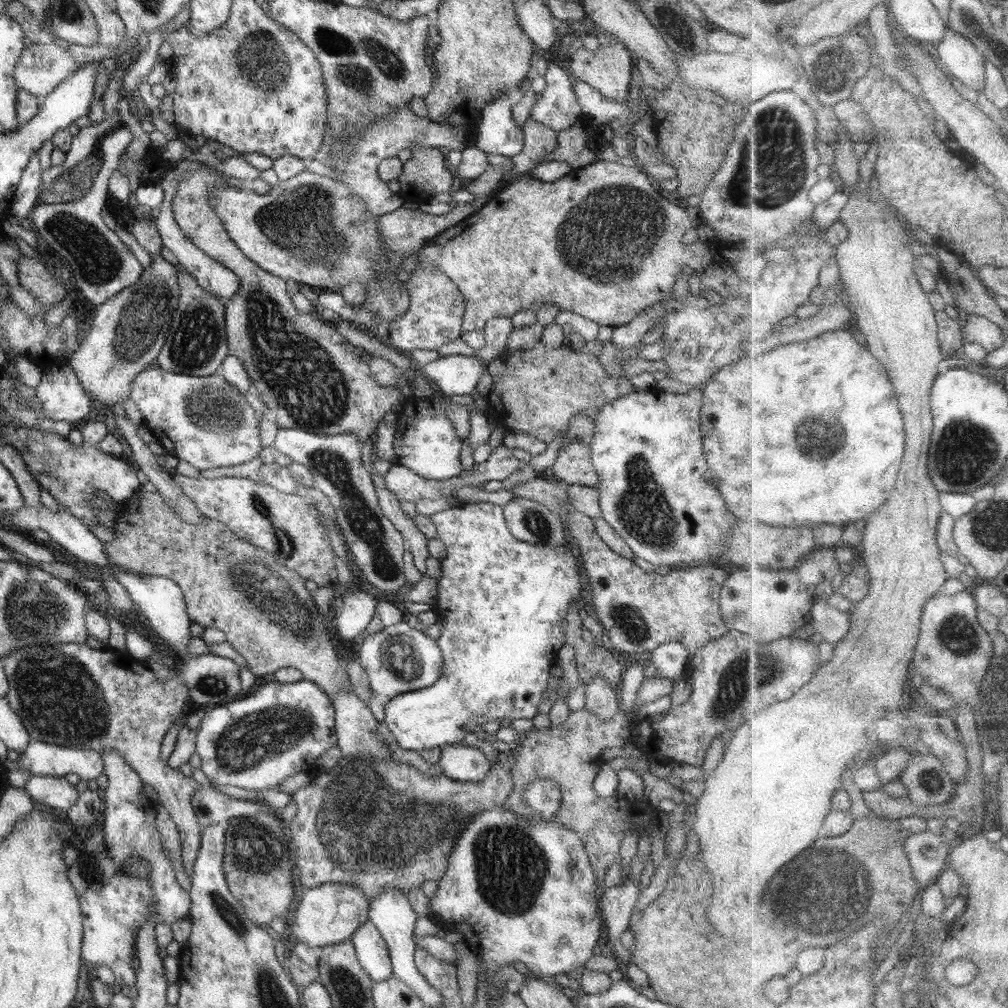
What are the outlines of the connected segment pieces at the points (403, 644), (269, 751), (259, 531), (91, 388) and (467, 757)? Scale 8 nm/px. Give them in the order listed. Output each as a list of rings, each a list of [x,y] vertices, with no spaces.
[[[406,620],[371,636],[365,635],[355,645],[355,654],[368,675],[370,688],[385,699],[432,686],[440,678],[444,666],[437,641],[412,628]]]
[[[302,679],[301,681],[293,683],[280,683],[279,681],[271,681],[263,686],[260,686],[254,693],[244,694],[242,698],[228,702],[224,705],[216,705],[216,707],[202,712],[202,721],[196,729],[196,754],[200,756],[202,765],[200,768],[202,772],[208,777],[212,786],[218,786],[220,789],[227,791],[234,791],[237,789],[246,789],[249,791],[266,790],[269,788],[276,788],[286,778],[306,772],[307,774],[314,775],[318,771],[316,758],[320,754],[326,752],[328,748],[337,744],[337,736],[335,731],[335,708],[332,706],[331,698],[322,690],[316,683]]]
[[[173,473],[173,479],[204,517],[228,526],[238,538],[274,555],[280,565],[295,571],[307,582],[334,586],[338,574],[333,562],[331,540],[319,521],[322,513],[308,498],[282,493],[264,482],[242,477],[194,478]]]
[[[152,254],[151,265],[146,266],[138,282],[97,306],[91,333],[82,338],[67,361],[92,400],[109,407],[122,404],[129,398],[136,375],[155,364],[164,346],[166,333],[177,310],[180,290],[178,267],[160,254]]]
[[[461,743],[441,747],[437,763],[442,768],[443,775],[456,781],[482,781],[493,767],[479,748]]]

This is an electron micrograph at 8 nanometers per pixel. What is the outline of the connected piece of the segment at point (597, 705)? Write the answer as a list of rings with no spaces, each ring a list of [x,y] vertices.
[[[594,675],[594,679],[590,679],[590,683],[586,684],[585,696],[585,708],[600,719],[610,719],[619,711],[618,689],[608,685],[602,675]]]

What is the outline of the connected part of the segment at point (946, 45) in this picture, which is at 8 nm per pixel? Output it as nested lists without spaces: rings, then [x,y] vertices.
[[[949,28],[944,43],[939,44],[939,54],[941,61],[952,68],[958,78],[962,78],[970,88],[978,90],[980,95],[984,94],[988,59],[972,40]]]

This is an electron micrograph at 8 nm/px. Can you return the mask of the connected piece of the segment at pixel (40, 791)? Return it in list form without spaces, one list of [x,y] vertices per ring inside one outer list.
[[[32,775],[24,786],[26,792],[35,800],[46,806],[52,806],[60,815],[76,803],[78,790],[63,777]]]

